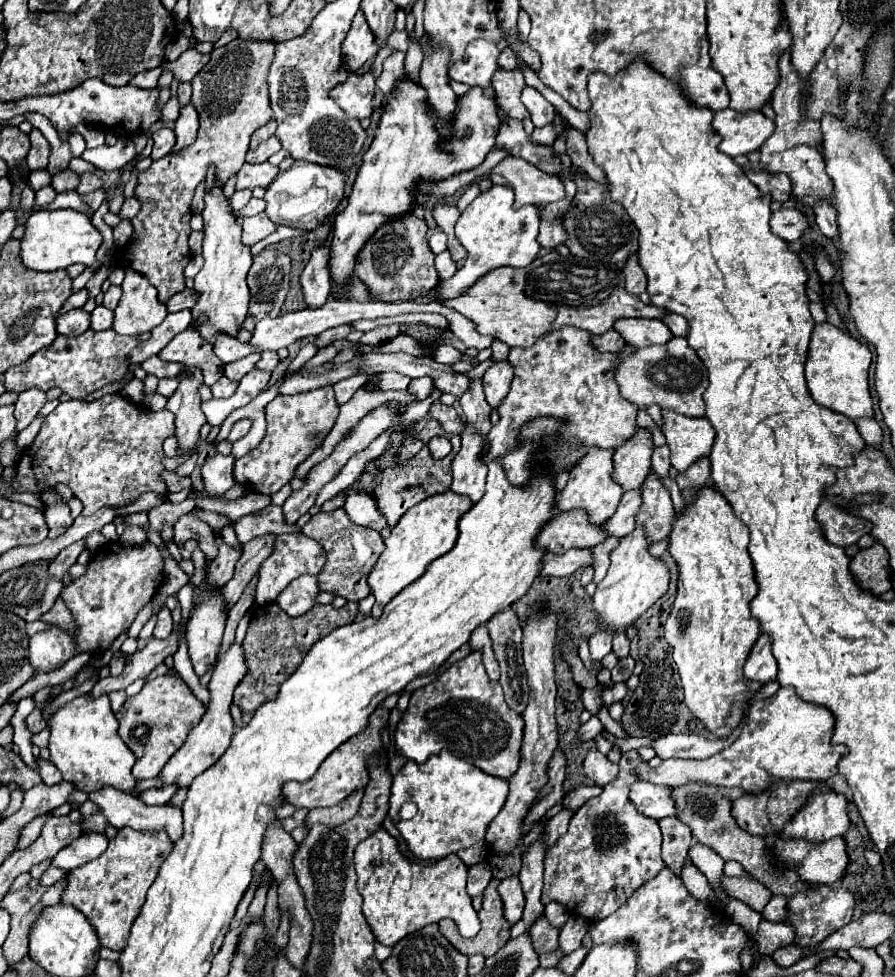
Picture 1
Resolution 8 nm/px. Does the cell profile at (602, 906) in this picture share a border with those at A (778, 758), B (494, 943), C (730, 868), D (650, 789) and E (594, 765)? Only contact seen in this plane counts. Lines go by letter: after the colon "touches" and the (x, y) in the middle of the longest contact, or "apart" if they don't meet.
A: touches (635, 769)
B: apart
C: apart
D: touches (636, 807)
E: touches (614, 779)

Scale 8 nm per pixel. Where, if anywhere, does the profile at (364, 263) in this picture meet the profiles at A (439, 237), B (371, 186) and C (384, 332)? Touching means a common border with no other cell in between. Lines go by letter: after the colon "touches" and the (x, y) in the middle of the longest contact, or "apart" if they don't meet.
A: touches (429, 246)
B: touches (371, 238)
C: apart

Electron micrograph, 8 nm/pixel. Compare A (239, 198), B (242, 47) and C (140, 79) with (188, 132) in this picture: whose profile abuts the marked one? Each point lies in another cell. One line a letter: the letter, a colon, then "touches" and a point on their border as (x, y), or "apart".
A: apart
B: touches (197, 129)
C: apart

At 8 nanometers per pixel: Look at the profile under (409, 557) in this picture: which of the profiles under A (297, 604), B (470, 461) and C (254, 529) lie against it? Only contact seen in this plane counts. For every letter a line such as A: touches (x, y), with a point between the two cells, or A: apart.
A: apart
B: touches (462, 494)
C: apart

